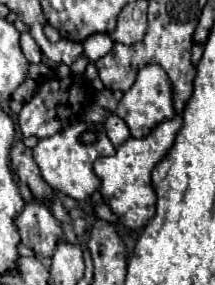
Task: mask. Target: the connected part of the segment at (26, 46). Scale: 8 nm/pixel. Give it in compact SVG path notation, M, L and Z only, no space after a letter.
M22 32L22 40L20 40L20 44L22 44L22 54L26 56L28 62L34 62L34 64L42 62L42 52L40 52L38 44L34 42L34 38L32 38L28 32Z

